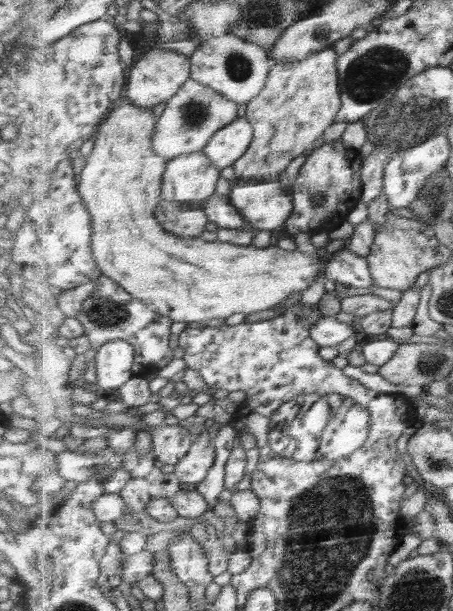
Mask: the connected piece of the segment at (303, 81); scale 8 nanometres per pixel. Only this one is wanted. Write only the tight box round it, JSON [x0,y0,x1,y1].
[234,47,343,182]

